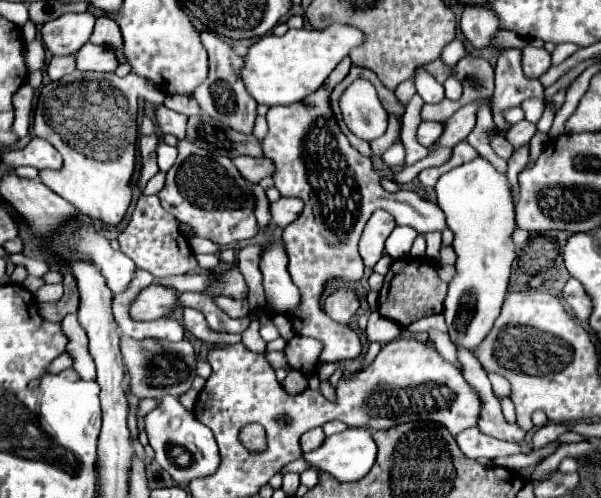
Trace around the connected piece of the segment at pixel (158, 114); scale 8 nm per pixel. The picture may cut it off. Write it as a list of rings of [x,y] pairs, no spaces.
[[[163,104],[155,106],[155,124],[157,124],[159,132],[163,132],[163,134],[173,134],[177,138],[185,138],[187,116],[167,110]]]

